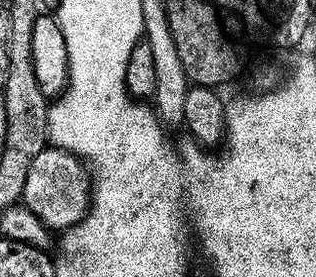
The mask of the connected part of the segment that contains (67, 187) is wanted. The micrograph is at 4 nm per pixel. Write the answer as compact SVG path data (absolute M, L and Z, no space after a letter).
M51 144L44 147L42 152L38 152L38 157L30 163L30 173L26 175L26 188L24 189L24 196L22 199L23 205L30 208L30 212L34 212L34 216L38 216L38 220L42 220L42 224L48 227L52 232L63 232L68 229L69 226L78 224L88 214L88 207L92 204L92 180L90 177L90 170L87 165L76 154L70 153L69 150L61 150L58 146Z

